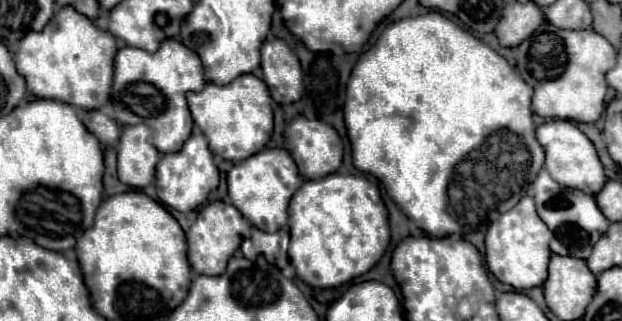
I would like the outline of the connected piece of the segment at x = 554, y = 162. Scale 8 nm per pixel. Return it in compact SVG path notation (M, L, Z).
M568 120L544 122L536 128L536 140L540 142L540 146L544 148L544 154L546 154L544 168L552 174L552 178L556 178L556 182L560 182L562 186L568 186L568 188L584 190L586 194L600 192L600 188L606 182L604 168L598 160L594 144L576 128L576 124L572 124Z

